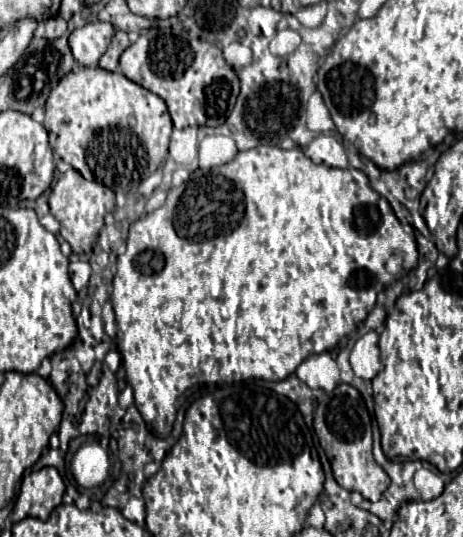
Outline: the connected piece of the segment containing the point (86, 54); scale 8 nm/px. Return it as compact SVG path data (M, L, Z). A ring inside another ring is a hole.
M99 20L73 30L69 36L69 46L73 50L75 60L81 66L97 66L113 34L115 34L115 28L109 22L99 22Z

